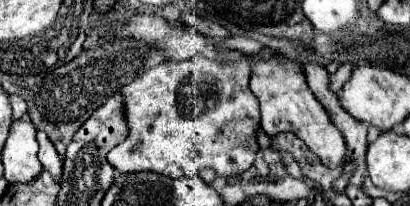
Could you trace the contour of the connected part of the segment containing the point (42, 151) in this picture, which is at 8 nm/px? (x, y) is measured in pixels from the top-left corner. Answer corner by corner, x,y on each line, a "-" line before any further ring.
37,132
37,142
39,142
39,162
41,162
41,166
59,182
61,172
63,172
61,156
57,154
55,146
49,142
45,132

